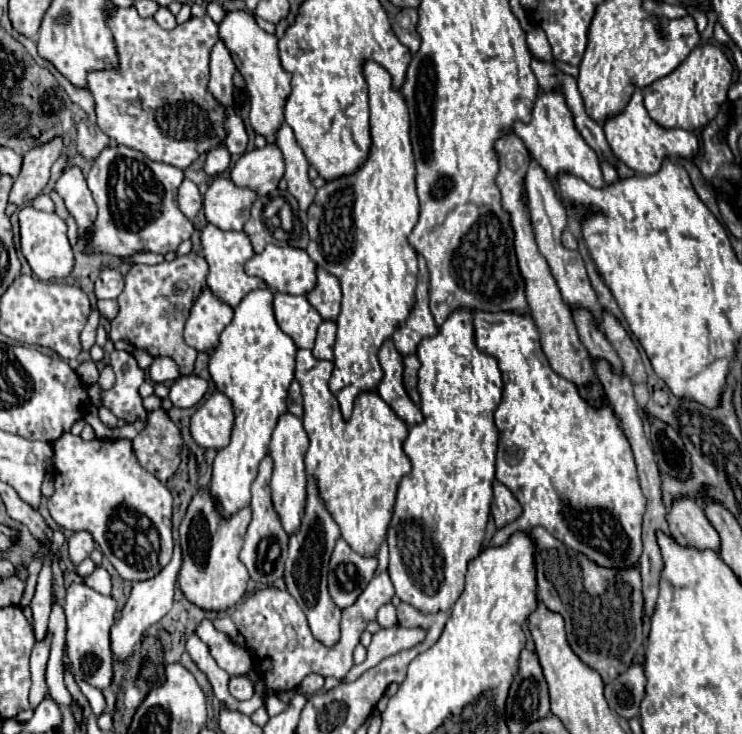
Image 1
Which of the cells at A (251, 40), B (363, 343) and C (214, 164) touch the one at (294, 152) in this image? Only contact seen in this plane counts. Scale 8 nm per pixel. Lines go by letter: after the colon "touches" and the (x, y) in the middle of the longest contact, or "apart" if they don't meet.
A: touches (277, 130)
B: touches (312, 200)
C: apart

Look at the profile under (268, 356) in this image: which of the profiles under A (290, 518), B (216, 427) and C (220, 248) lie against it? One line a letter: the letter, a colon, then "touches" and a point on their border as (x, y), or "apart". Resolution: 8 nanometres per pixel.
A: touches (273, 431)
B: touches (232, 413)
C: touches (249, 292)

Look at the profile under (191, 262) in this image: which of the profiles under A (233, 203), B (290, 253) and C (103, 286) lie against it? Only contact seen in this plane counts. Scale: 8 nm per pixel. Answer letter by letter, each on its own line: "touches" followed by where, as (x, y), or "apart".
A: apart
B: apart
C: touches (123, 287)

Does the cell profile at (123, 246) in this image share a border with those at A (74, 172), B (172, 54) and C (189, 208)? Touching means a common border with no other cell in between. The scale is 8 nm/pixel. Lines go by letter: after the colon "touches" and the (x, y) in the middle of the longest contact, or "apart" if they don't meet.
A: touches (95, 204)
B: touches (147, 156)
C: touches (179, 205)

